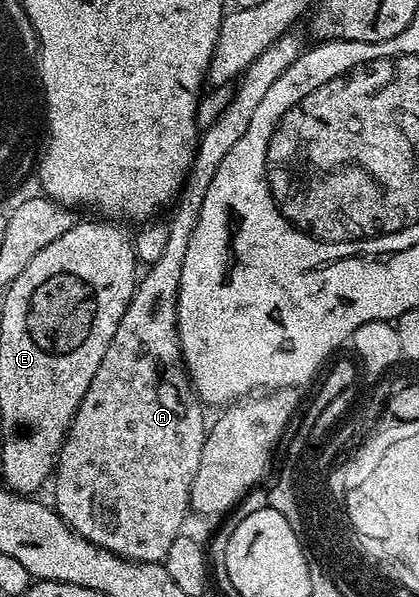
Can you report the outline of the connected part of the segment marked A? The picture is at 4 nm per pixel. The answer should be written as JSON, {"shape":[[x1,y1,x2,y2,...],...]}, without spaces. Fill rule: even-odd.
{"shape":[[291,31,276,39,276,43,272,43,272,47,268,47,268,51,264,51,256,63,246,68,216,123,200,133,198,148,194,150,194,162,190,165,186,183,176,199,178,207,166,229,166,242,158,258,151,263,150,270,147,273,145,270,139,276,132,299,124,311,124,319,120,319,116,335,112,335,112,343,108,343,104,359,100,359,100,367,96,367,96,375,92,375,92,383,72,419,70,430,66,432,62,450,58,453,52,474,54,512,59,513,66,524,81,537,129,561,161,562,168,555,172,541,183,532,186,513,191,512,190,488,200,467,208,420,202,414,204,405,186,371,186,362,182,360,182,344,178,341,178,292,180,275,184,271,184,255,198,222,200,207,204,207,204,195,208,195,208,187,220,163,224,163,224,155,228,155,228,151,240,143,240,135,248,131,252,114,256,112,256,107,260,107,264,95,268,95,268,87,272,87,272,83,276,83,276,79,280,79,280,75,284,75,284,71,288,71,288,67,292,67,292,63,303,56,304,44,296,34]]}

